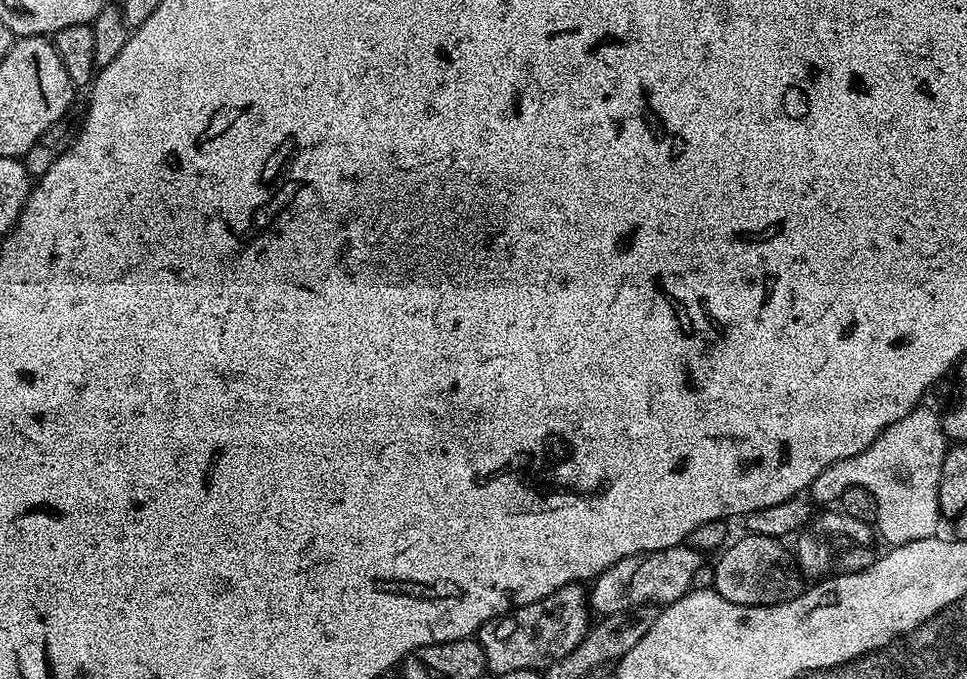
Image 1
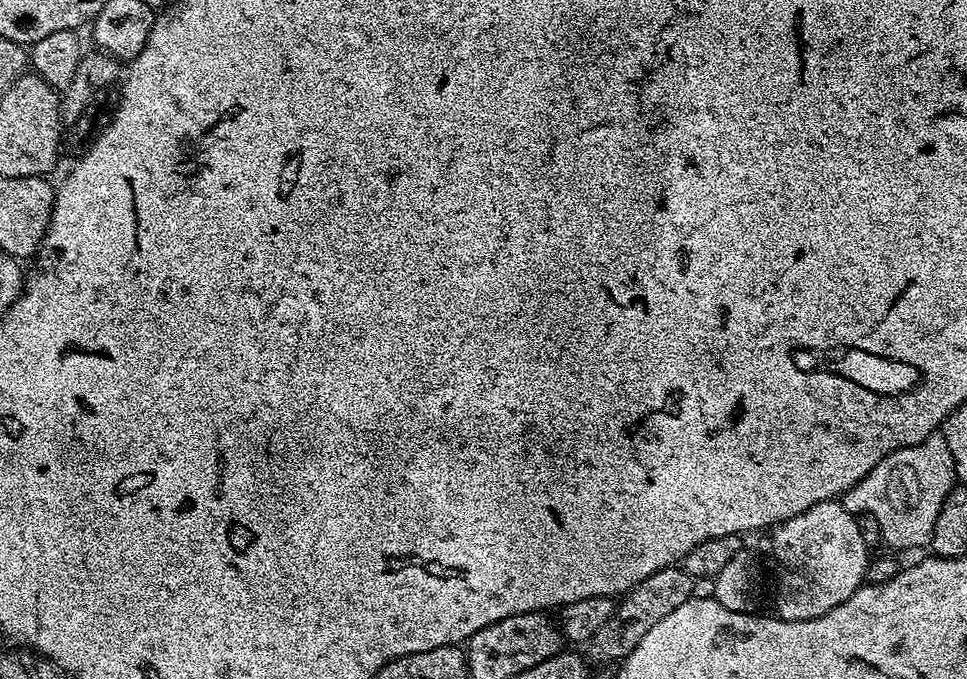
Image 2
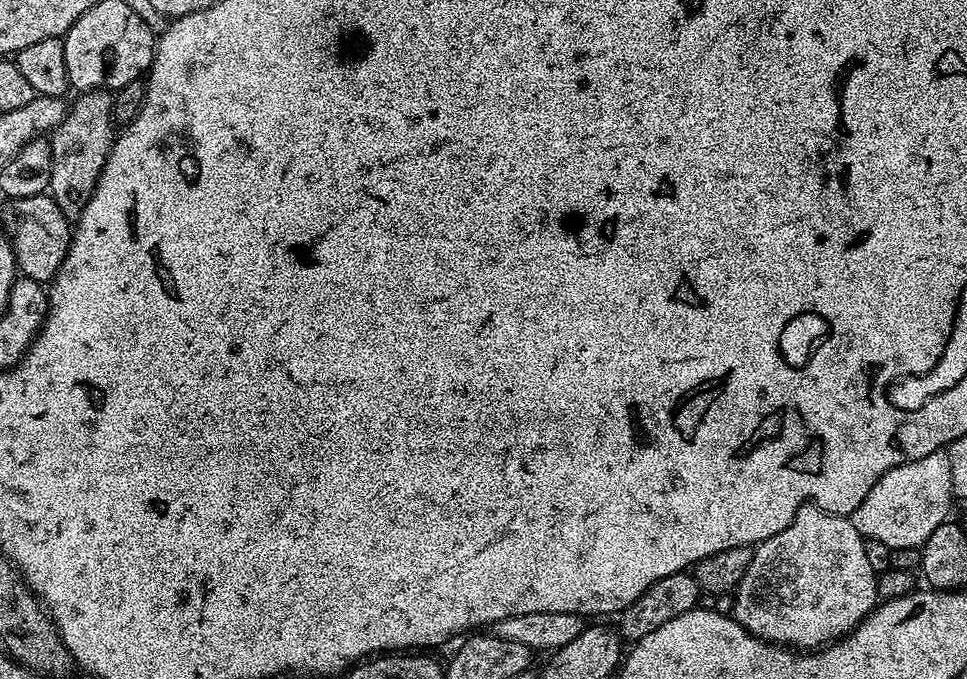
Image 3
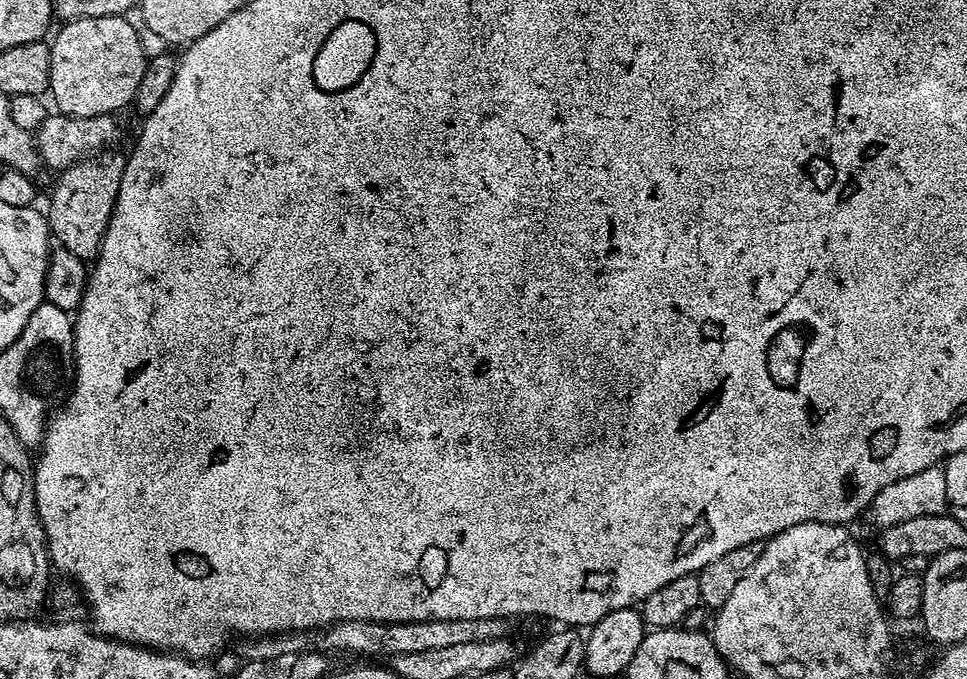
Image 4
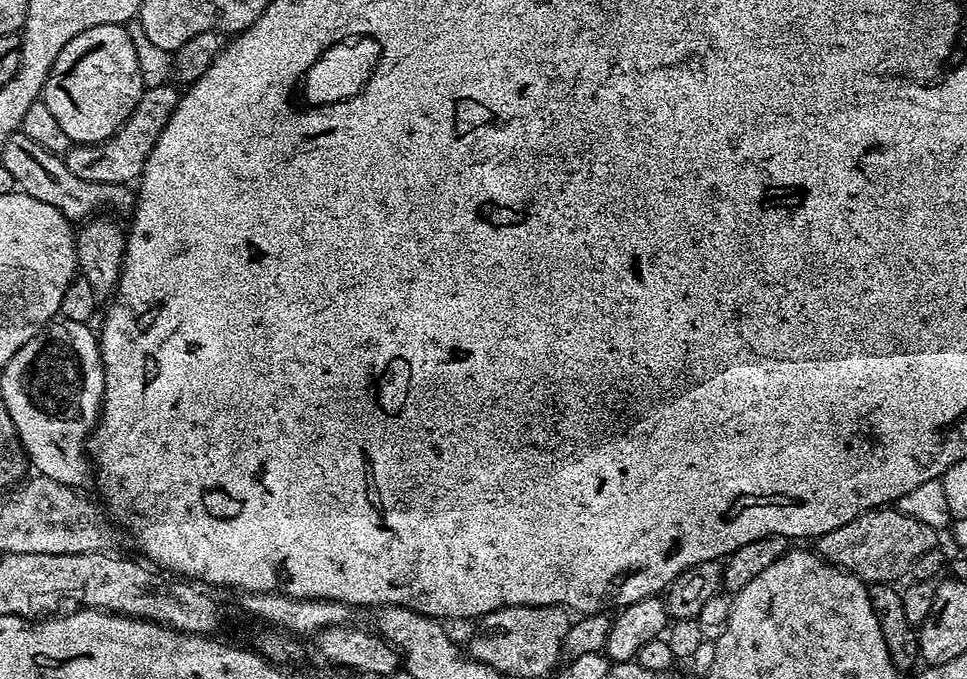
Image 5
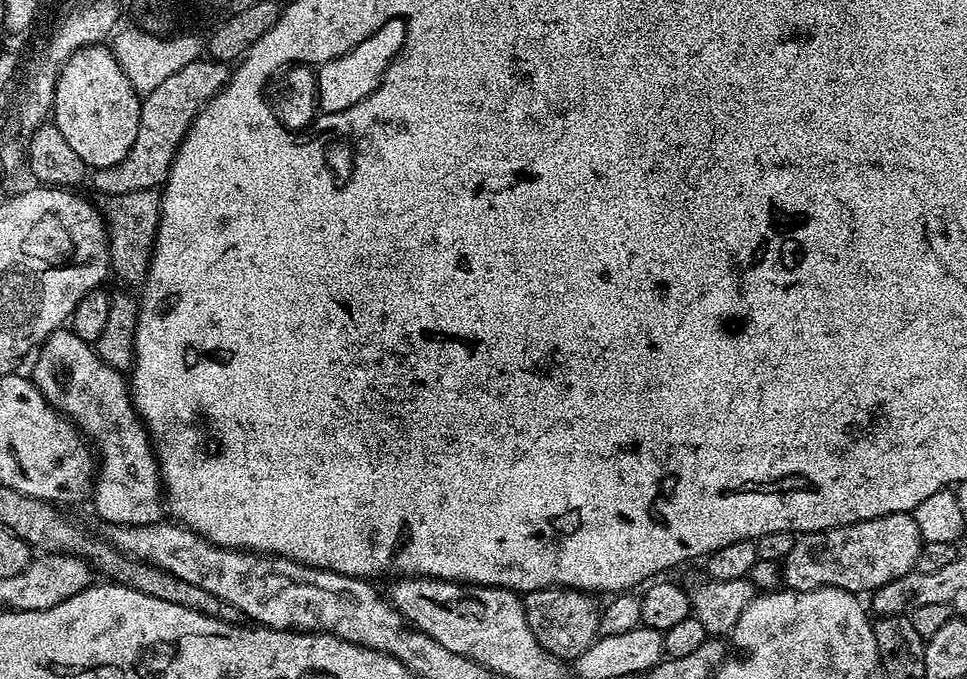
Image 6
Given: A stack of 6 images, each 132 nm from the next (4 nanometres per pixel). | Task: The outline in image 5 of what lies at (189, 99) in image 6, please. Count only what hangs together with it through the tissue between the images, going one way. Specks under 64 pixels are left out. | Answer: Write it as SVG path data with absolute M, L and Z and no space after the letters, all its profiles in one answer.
M167 82L153 88L145 88L130 118L126 118L124 125L109 140L100 144L78 144L69 147L64 156L66 166L70 166L70 170L78 174L78 178L86 178L99 184L131 185L139 181L150 158L150 150L154 150L154 142L158 142L158 134L162 134L170 114L174 114L176 103L180 101L181 93L175 92L171 86L173 85Z

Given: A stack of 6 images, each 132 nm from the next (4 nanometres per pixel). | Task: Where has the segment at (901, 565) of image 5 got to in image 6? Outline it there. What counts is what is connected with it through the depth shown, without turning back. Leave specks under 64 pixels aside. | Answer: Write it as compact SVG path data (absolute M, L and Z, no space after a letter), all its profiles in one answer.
M910 512L859 520L825 532L805 532L782 562L783 583L796 592L841 588L857 594L871 594L886 586L886 582L894 582L894 578L902 578L915 569L921 543L918 524Z

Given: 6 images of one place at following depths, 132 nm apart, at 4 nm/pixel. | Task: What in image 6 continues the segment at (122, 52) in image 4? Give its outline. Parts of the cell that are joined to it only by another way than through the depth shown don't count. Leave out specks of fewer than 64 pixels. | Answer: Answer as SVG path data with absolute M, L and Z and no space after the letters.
M103 43L91 44L60 65L51 119L84 165L92 170L109 168L130 154L130 146L134 146L134 138L138 138L140 102L141 97L130 86L111 47Z

